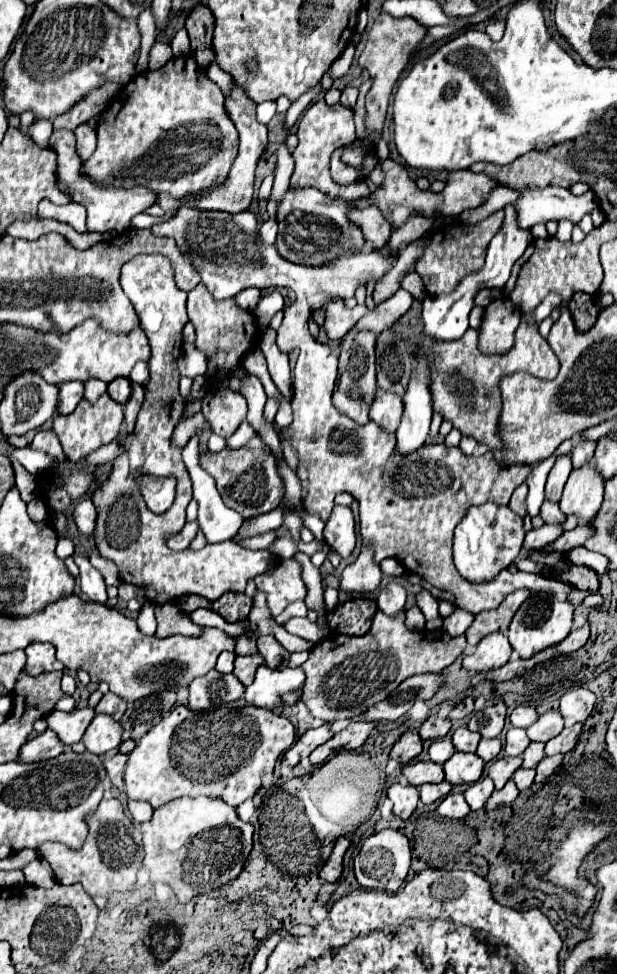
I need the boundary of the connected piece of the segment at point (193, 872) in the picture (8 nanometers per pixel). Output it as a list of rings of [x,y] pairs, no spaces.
[[[179,797],[141,825],[145,861],[151,881],[167,883],[181,903],[215,891],[237,879],[253,849],[253,825],[241,821],[235,807],[213,797]]]

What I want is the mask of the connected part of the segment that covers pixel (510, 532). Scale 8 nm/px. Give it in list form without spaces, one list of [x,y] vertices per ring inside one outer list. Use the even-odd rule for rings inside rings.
[[[495,503],[475,505],[473,509],[467,511],[467,515],[455,529],[453,539],[455,567],[461,573],[461,577],[465,577],[471,583],[491,581],[497,573],[501,573],[515,561],[515,557],[521,551],[523,537],[525,537],[523,519],[509,507],[501,507]]]

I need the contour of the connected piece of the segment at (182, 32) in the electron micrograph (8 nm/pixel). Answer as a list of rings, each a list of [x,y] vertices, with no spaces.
[[[185,28],[180,29],[174,38],[171,40],[170,46],[172,48],[173,56],[180,57],[183,55],[190,55],[190,40],[188,32]]]

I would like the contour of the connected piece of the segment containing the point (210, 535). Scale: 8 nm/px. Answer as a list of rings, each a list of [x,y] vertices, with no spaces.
[[[195,433],[195,435],[187,441],[187,445],[183,447],[183,461],[185,461],[185,467],[187,467],[189,477],[191,477],[191,481],[193,481],[193,499],[199,503],[197,523],[199,523],[201,531],[205,533],[207,543],[219,543],[219,541],[231,539],[231,537],[237,533],[237,529],[239,529],[241,523],[243,523],[243,517],[241,517],[237,511],[229,509],[229,507],[223,503],[221,495],[217,493],[217,487],[215,487],[213,477],[209,477],[209,473],[205,473],[205,471],[199,467],[199,437],[201,437],[201,433]]]

